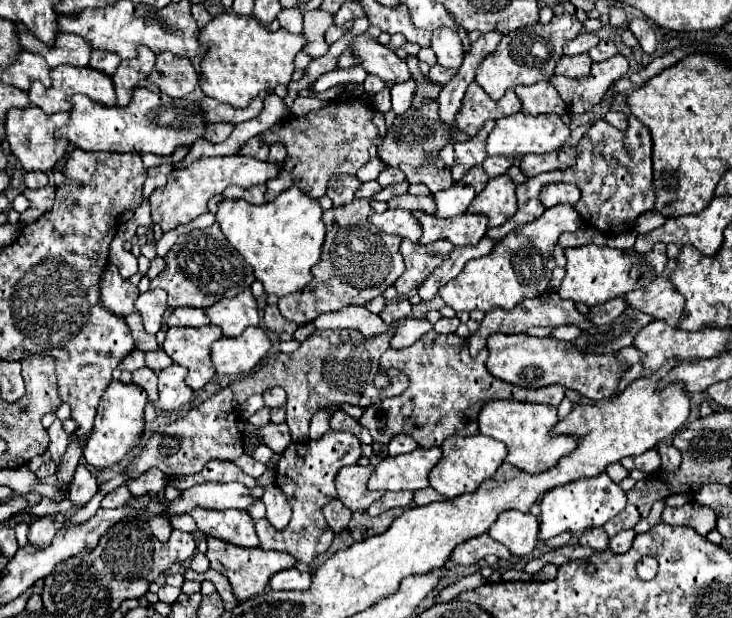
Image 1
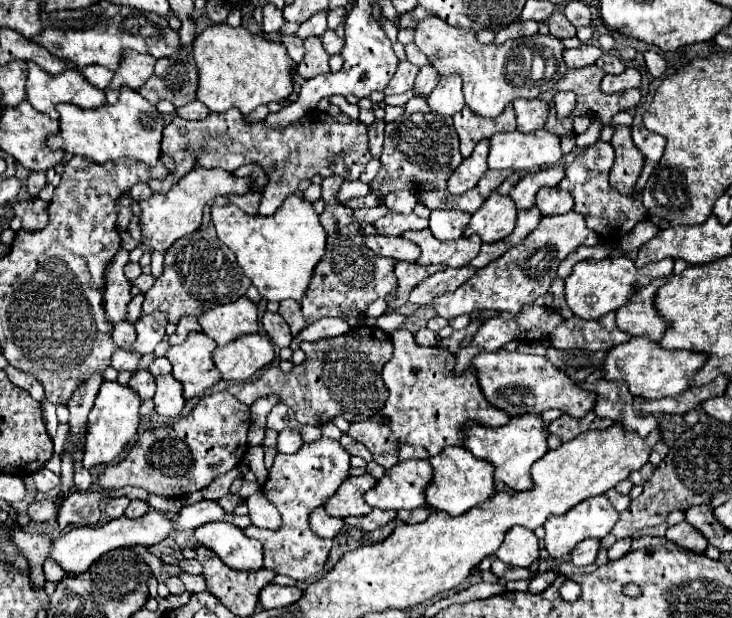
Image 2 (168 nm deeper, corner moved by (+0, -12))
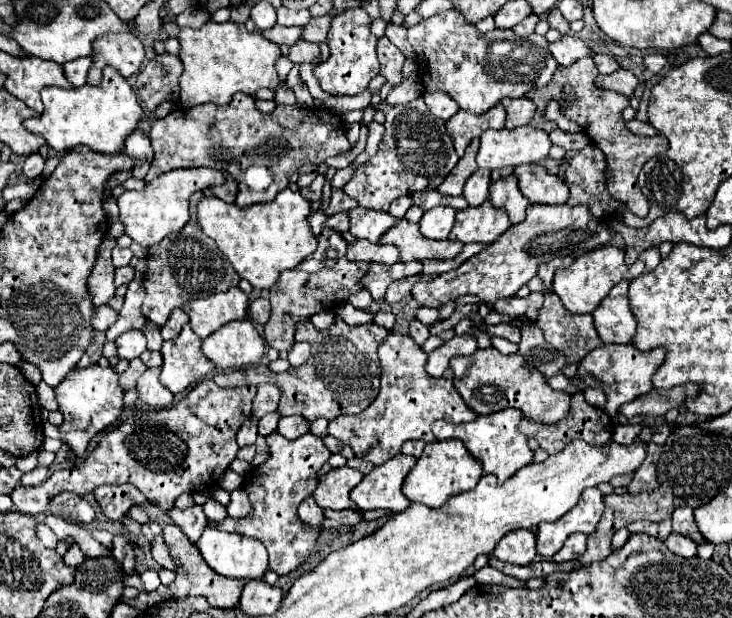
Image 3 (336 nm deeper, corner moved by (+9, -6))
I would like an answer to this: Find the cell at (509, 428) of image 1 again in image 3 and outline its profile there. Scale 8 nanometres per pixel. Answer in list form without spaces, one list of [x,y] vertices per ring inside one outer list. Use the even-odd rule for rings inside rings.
[[[507,408],[495,414],[487,416],[477,416],[473,422],[467,424],[449,424],[445,420],[437,420],[431,430],[437,440],[449,440],[449,438],[459,438],[467,450],[483,464],[483,472],[495,474],[499,482],[505,482],[511,478],[517,470],[527,466],[533,460],[533,452],[527,446],[527,436],[519,432],[519,422],[523,420],[521,412],[515,408]]]

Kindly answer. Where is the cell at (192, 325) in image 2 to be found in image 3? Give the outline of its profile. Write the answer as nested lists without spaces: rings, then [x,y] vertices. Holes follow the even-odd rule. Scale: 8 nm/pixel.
[[[179,308],[179,310],[173,310],[171,316],[169,316],[169,320],[165,322],[165,326],[161,328],[161,338],[163,338],[163,340],[175,338],[175,336],[181,332],[183,324],[187,324],[187,322],[189,322],[189,316],[187,316],[181,308]]]

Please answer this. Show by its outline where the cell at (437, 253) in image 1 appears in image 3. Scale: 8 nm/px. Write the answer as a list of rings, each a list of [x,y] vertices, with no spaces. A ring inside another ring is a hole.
[[[397,262],[391,266],[383,266],[383,264],[371,264],[369,272],[363,276],[363,288],[371,294],[373,300],[383,300],[385,290],[391,282],[399,280],[399,278],[407,278],[407,276],[415,276],[421,272],[421,264],[419,262]]]

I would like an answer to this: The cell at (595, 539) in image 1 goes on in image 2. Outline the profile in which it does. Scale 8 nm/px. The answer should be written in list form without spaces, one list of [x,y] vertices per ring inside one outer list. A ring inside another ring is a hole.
[[[582,540],[574,550],[572,550],[572,564],[574,566],[586,566],[596,560],[600,548],[600,540]]]

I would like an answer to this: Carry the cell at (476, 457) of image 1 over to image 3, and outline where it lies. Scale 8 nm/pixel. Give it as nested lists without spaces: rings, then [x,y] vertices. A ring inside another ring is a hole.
[[[443,440],[425,446],[415,468],[405,478],[403,494],[411,502],[421,502],[429,508],[441,508],[451,496],[475,488],[481,476],[483,468],[479,462],[475,462],[475,458],[471,458],[471,452],[463,446],[461,440]]]

